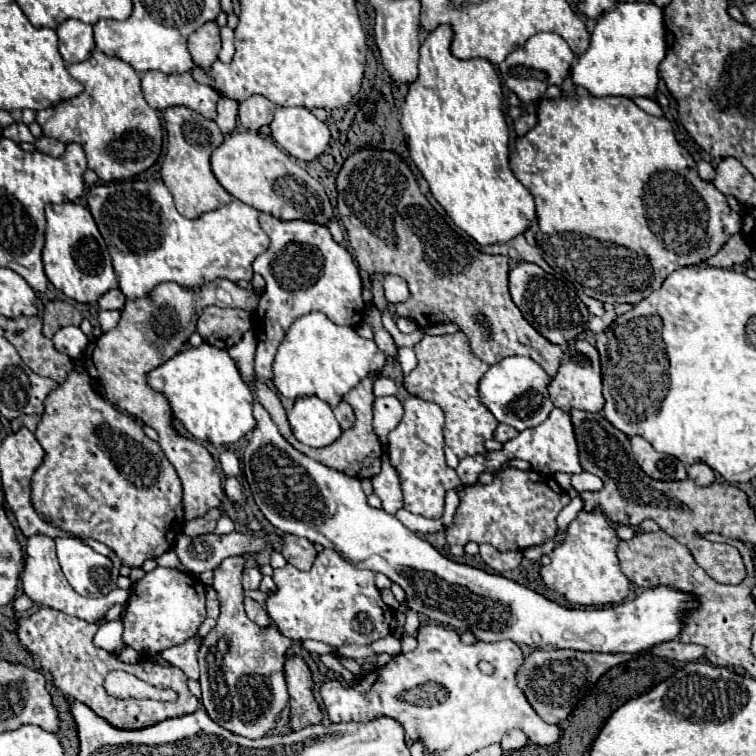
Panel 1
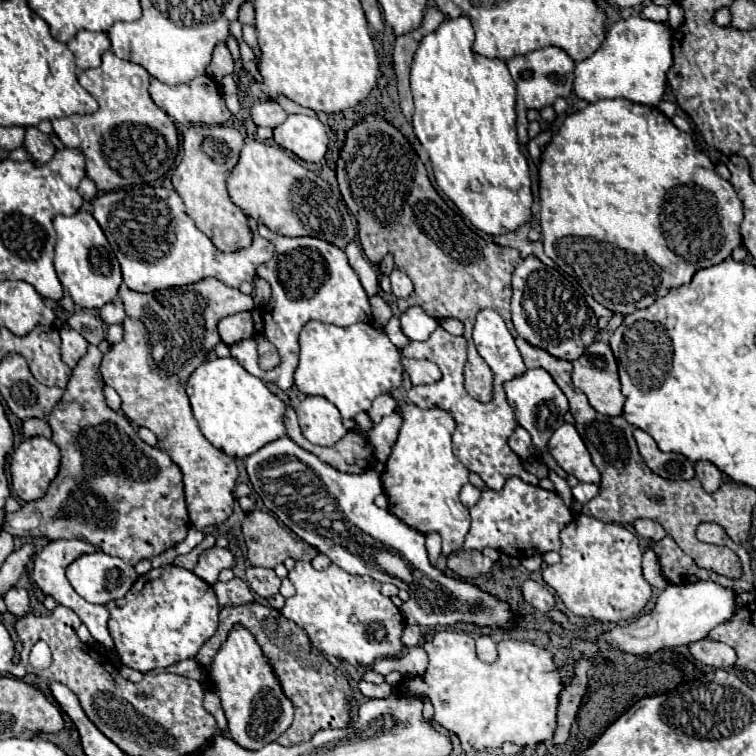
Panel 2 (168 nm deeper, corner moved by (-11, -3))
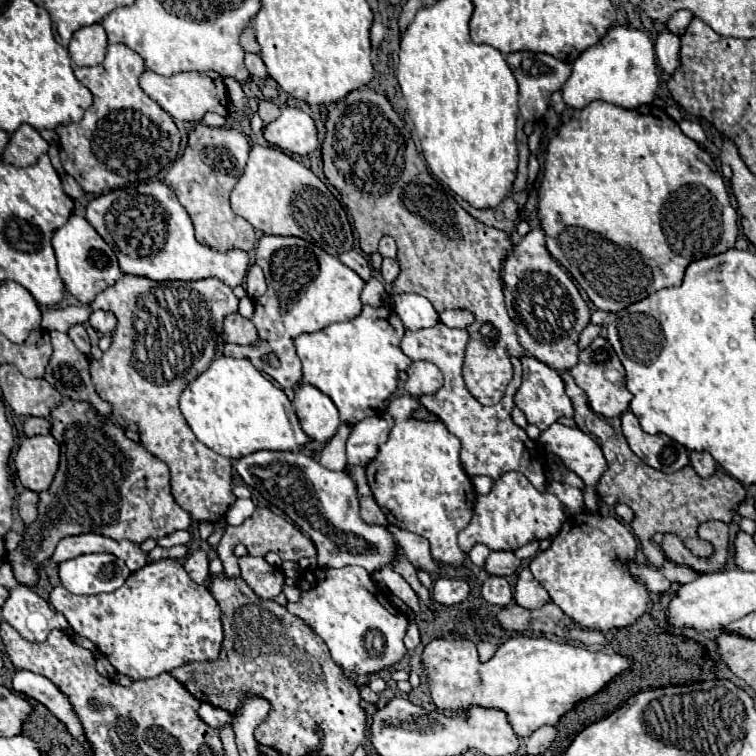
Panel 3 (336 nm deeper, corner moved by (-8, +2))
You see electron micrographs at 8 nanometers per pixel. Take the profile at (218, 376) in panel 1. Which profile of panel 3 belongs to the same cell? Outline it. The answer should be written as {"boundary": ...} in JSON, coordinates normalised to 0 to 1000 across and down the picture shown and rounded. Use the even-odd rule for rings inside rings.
{"boundary":[[[284,472],[279,485],[266,493],[255,507],[247,509],[247,515],[239,522],[239,546],[258,573],[258,578],[282,594],[284,599],[300,604],[300,607],[316,607],[324,602],[332,602],[337,597],[396,597],[403,589],[411,586],[411,581],[401,573],[393,549],[385,538],[385,530],[380,522],[361,509],[353,499],[348,499],[345,491],[340,491],[332,478],[327,475],[308,475],[308,472]]]}

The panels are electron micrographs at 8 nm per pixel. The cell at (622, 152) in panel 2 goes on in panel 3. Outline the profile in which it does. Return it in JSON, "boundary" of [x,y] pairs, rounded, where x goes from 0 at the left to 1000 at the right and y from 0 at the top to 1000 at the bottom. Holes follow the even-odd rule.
{"boundary":[[[800,134],[779,136],[774,144],[766,147],[763,155],[758,155],[750,165],[745,165],[737,173],[737,179],[729,184],[729,189],[724,194],[718,242],[713,247],[713,290],[716,290],[716,300],[721,306],[721,313],[724,313],[726,335],[758,364],[758,369],[774,382],[774,388],[779,390],[779,396],[784,398],[784,403],[790,409],[811,411],[811,414],[832,406],[835,401],[853,396],[856,390],[861,390],[872,382],[901,377],[903,361],[906,361],[911,348],[967,329],[975,319],[975,311],[978,311],[975,279],[967,271],[967,261],[964,261],[962,247],[956,242],[954,226],[948,221],[943,221],[940,208],[930,205],[927,194],[917,184],[906,181],[901,176],[898,165],[880,147],[874,147],[869,142],[864,144],[864,139],[829,147],[829,144],[813,142],[813,139],[800,136]]]}

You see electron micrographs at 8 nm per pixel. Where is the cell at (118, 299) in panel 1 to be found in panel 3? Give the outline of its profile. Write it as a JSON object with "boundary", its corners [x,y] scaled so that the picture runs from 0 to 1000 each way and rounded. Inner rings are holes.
{"boundary":[[[123,411],[120,414],[120,419],[118,419],[118,430],[126,435],[126,438],[131,438],[134,443],[144,443],[149,435],[152,435],[152,430],[155,430],[155,422],[152,422],[152,417],[147,414],[147,411]]]}

